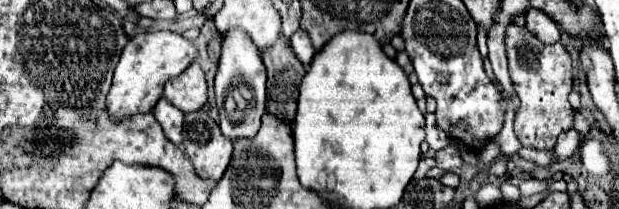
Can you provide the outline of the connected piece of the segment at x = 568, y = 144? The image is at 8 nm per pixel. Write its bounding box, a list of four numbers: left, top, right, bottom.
[554,128,582,161]

